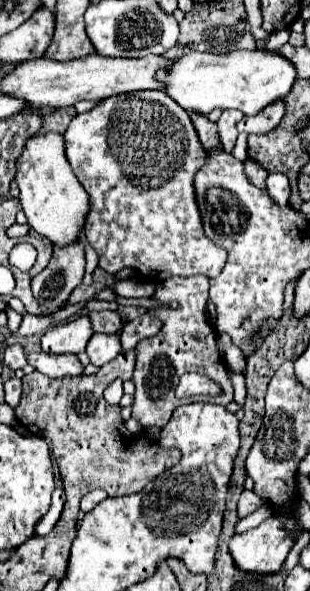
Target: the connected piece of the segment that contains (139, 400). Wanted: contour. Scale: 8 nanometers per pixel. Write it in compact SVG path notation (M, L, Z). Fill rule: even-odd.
M170 277L156 287L156 299L160 303L166 303L164 309L154 313L156 317L160 317L160 321L164 321L164 327L158 335L142 339L136 345L136 369L132 377L136 383L132 417L144 429L152 425L164 427L174 409L184 403L184 399L176 399L174 387L178 383L178 377L188 371L196 371L200 375L208 375L208 379L218 381L222 389L218 399L220 405L228 405L232 401L232 385L228 381L228 371L216 347L216 331L206 321L204 313L208 301L208 277ZM168 303L176 303L176 307L168 307Z

